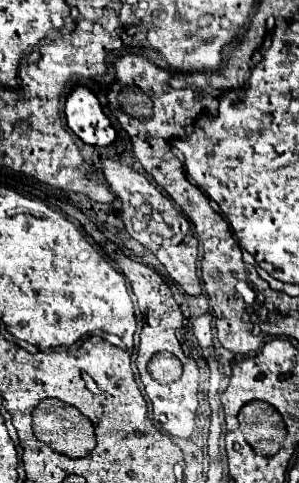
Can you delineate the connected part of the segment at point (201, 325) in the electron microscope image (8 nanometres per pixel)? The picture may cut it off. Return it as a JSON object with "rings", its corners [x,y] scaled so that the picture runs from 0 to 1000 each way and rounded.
{"rings":[[[696,648],[696,656],[662,656],[642,673],[649,694],[669,710],[669,718],[682,727],[709,727],[709,652]]]}

